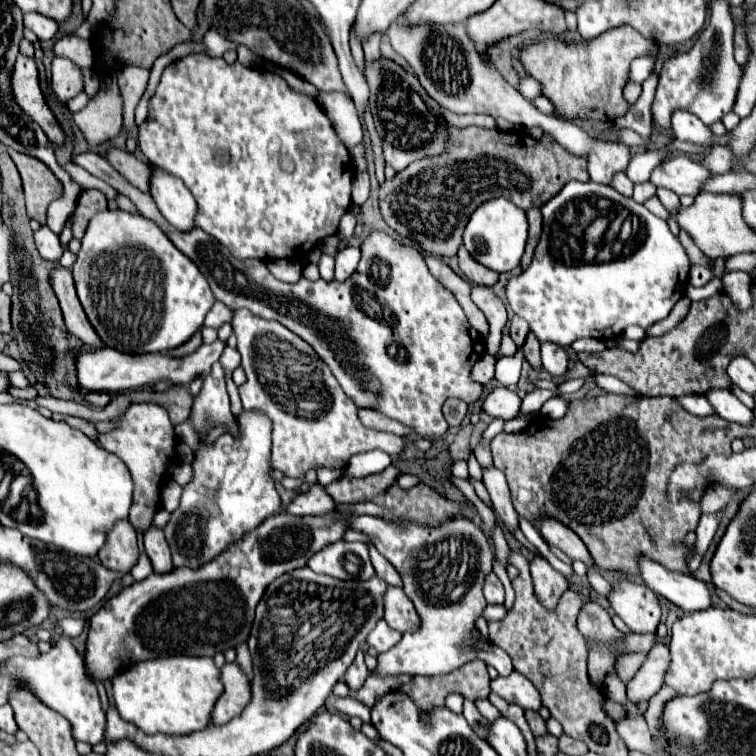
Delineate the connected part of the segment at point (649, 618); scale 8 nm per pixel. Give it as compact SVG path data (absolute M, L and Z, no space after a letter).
M622 579L620 583L612 585L612 595L608 601L616 615L634 633L656 633L660 623L660 605L650 587Z

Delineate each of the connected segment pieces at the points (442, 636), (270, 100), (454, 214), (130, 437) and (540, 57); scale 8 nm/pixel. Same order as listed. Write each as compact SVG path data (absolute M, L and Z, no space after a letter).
M348 515L346 527L364 533L372 545L400 573L404 593L414 603L420 615L420 629L404 633L402 639L386 653L378 655L376 675L442 675L458 669L466 661L482 659L492 665L502 677L512 673L512 663L506 651L492 643L474 643L470 631L476 627L476 617L484 611L482 577L492 571L492 547L480 527L468 519L452 519L442 527L418 527L412 523L384 521L370 515Z
M192 53L186 55L174 63L170 63L162 79L158 83L158 89L154 97L150 99L148 107L148 117L146 121L138 127L138 145L142 153L148 157L148 161L172 175L178 175L184 185L190 189L198 203L198 213L196 213L196 225L204 229L208 235L212 235L216 241L220 241L236 259L250 259L258 257L262 261L272 261L272 259L304 259L308 251L312 251L322 239L328 235L334 235L338 229L340 217L350 209L352 199L350 199L350 181L352 181L352 157L344 143L334 135L334 127L330 127L330 119L326 113L318 107L316 101L306 99L306 95L298 95L296 91L290 91L288 83L274 71L266 69L250 69L240 63L228 65L224 59L214 59L202 53Z
M448 125L448 147L442 155L424 157L410 163L404 171L396 173L390 183L384 183L380 187L380 211L384 221L396 233L416 243L424 253L454 257L458 253L458 247L462 245L466 223L480 203L502 195L510 199L514 205L528 211L530 207L542 207L568 181L574 179L578 181L590 179L586 171L586 159L570 155L568 151L558 147L558 143L554 143L548 135L544 135L542 139L532 139L528 133L522 131L498 131L498 129L490 131L480 127Z
M136 403L118 419L118 429L114 429L112 433L98 435L98 443L106 451L118 455L128 465L134 479L134 503L130 509L130 523L136 529L146 531L154 511L160 507L160 485L166 467L176 457L176 435L172 431L172 423L168 419L166 409L156 403Z
M622 25L618 29L610 29L610 31L602 33L600 37L592 39L588 45L564 43L560 39L540 41L536 45L530 45L530 47L522 49L520 59L524 63L524 69L542 83L542 87L544 87L542 95L546 95L558 107L558 115L562 115L566 119L591 120L606 123L614 122L614 119L618 115L626 113L628 103L622 97L622 89L626 85L628 67L630 67L632 59L644 57L644 55L660 55L660 45L656 41L652 41L652 39L644 39L630 25Z

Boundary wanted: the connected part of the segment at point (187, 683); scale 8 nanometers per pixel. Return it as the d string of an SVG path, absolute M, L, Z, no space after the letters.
M164 657L142 661L116 675L112 691L122 719L136 723L144 733L190 735L210 725L212 709L222 695L222 683L212 657Z

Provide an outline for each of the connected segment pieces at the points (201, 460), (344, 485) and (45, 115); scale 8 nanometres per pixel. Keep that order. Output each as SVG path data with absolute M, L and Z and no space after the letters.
M244 411L238 415L240 439L222 435L194 453L192 481L184 485L180 507L164 527L166 541L176 567L198 569L216 559L264 519L282 513L282 499L272 479L272 421L264 411Z
M396 465L386 467L380 473L368 477L340 477L326 485L330 495L338 503L358 503L358 501L378 501L380 495L398 479L400 469Z
M18 55L18 63L14 69L14 97L18 99L18 105L34 121L40 123L40 127L54 145L62 145L66 141L66 133L58 119L54 117L52 109L48 107L44 93L40 89L36 61L24 55Z

